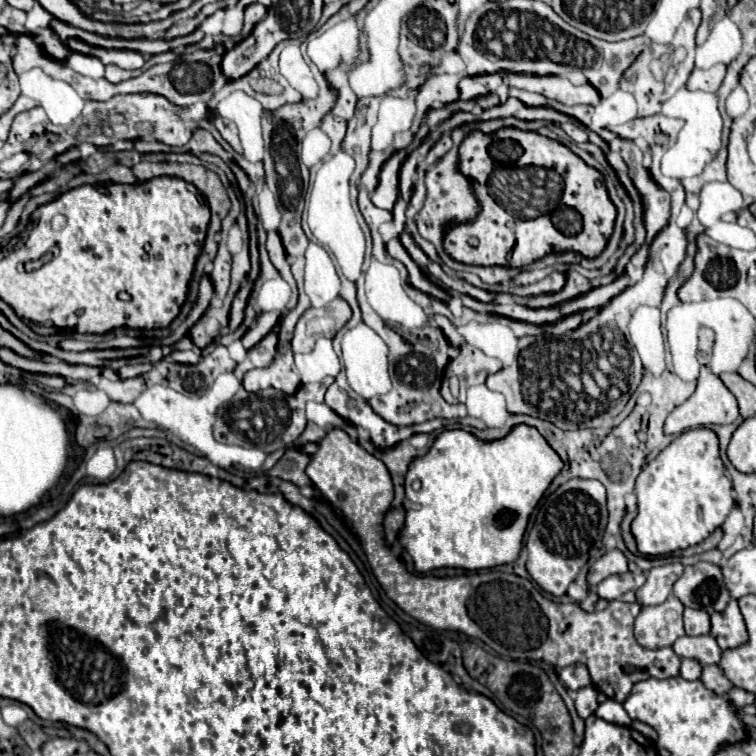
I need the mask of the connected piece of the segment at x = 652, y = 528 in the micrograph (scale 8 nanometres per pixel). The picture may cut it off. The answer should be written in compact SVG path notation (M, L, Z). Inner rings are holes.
M692 428L682 432L638 474L636 496L638 496L638 516L632 522L632 534L636 536L640 554L664 556L674 550L684 550L688 546L694 546L706 540L718 526L724 524L726 516L734 508L732 482L726 476L726 468L718 454L716 432L708 428Z

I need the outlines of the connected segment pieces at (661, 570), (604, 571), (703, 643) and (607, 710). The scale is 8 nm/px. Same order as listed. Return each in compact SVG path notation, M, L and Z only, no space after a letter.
M680 562L652 568L652 570L648 572L646 584L636 590L636 600L638 600L638 604L642 604L642 606L662 604L662 602L670 596L672 586L674 586L674 582L678 580L678 576L682 574L682 570L684 570L684 566L682 566Z
M614 548L610 552L606 552L604 556L600 556L588 572L588 584L596 586L600 584L604 578L608 578L610 574L622 574L628 572L628 558L624 556L622 550Z
M710 634L682 636L680 640L676 640L676 644L672 648L680 658L698 660L702 666L716 664L720 660L720 654L722 654L722 650L718 648L716 640Z
M606 700L606 702L602 702L598 708L596 708L596 712L594 712L598 718L602 718L602 720L608 720L608 722L612 722L612 724L620 724L620 726L630 726L630 716L624 712L624 708L622 708L622 704L620 702L616 702L616 700Z

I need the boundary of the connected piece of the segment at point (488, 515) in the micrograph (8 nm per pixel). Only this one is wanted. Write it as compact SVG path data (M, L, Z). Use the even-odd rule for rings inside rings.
M516 424L504 438L500 440L492 440L492 442L484 442L480 438L476 438L474 434L466 432L466 430L442 430L434 444L430 446L430 450L412 460L412 464L408 466L408 472L406 472L406 480L404 480L404 486L406 486L406 520L404 520L404 526L400 528L398 532L398 542L402 546L402 550L412 558L412 564L414 564L414 570L416 572L430 572L430 570L436 570L436 568L462 568L462 570L482 570L482 568L494 568L494 566L500 566L500 564L510 564L518 558L520 554L520 548L522 548L522 538L524 538L524 532L526 532L526 526L528 526L528 518L530 518L533 510L538 504L538 500L542 498L546 488L550 486L550 482L554 480L554 476L562 470L564 462L560 460L560 456L552 450L552 446L546 442L546 438L534 428L534 426L528 426L528 424ZM418 480L420 482L420 490L414 490L412 488L412 482Z

